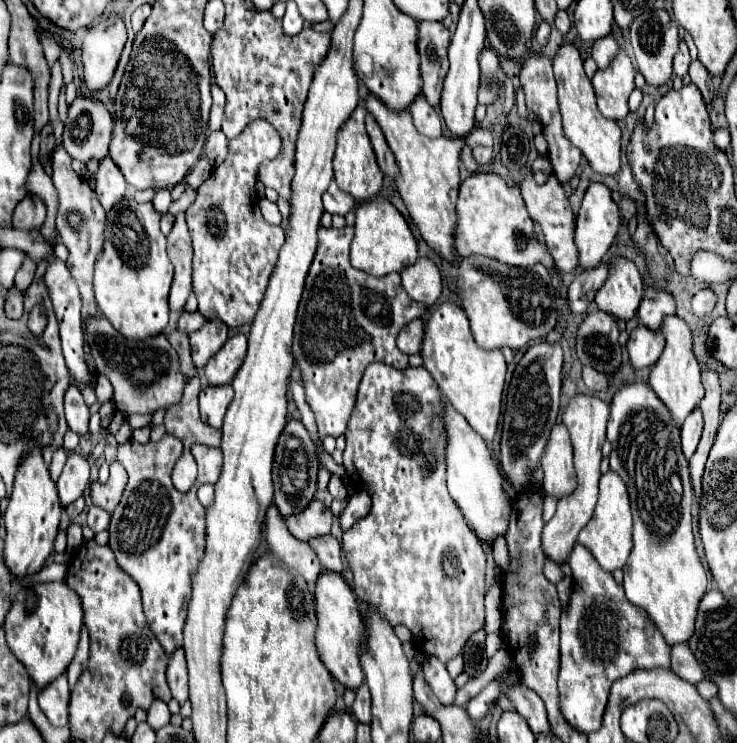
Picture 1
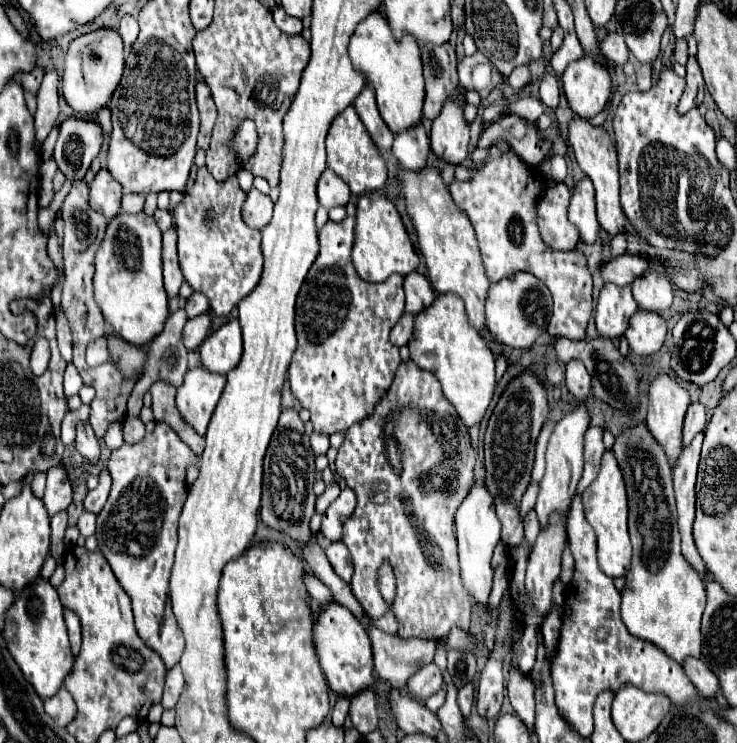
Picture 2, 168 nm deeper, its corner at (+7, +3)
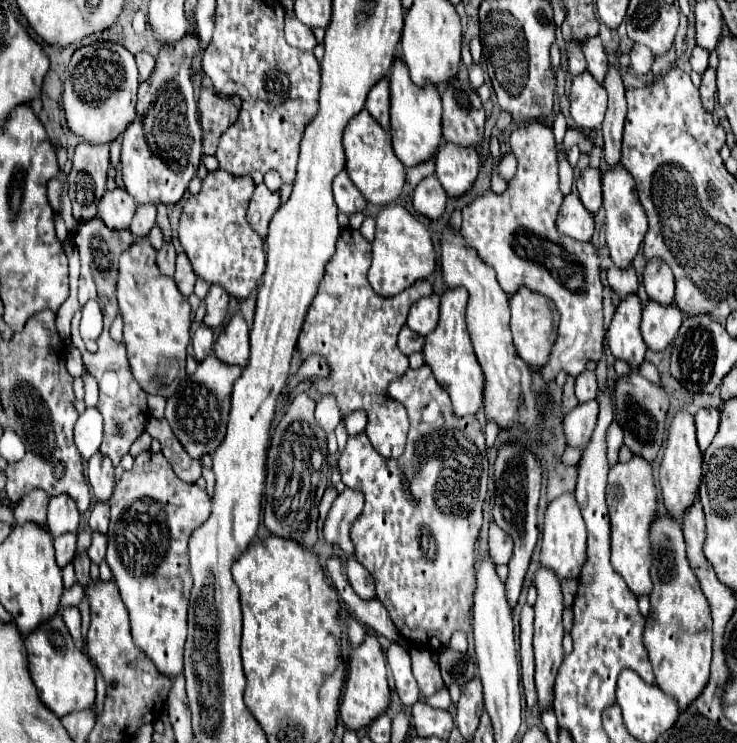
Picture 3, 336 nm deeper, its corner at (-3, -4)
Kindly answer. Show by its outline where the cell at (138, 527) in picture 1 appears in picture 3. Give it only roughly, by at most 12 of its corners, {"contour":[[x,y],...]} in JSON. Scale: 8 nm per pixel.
{"contour":[[144,451],[110,497],[106,561],[134,643],[184,671],[188,537],[210,497]]}

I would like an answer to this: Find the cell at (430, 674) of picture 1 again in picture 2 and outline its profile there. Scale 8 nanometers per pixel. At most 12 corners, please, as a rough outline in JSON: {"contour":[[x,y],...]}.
{"contour":[[436,664],[422,666],[406,684],[424,702],[442,686]]}

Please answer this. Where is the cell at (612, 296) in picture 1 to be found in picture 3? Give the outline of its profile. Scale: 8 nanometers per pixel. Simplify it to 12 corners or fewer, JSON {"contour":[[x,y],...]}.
{"contour":[[620,299],[606,331],[610,353],[638,367],[646,345],[640,335],[642,303]]}

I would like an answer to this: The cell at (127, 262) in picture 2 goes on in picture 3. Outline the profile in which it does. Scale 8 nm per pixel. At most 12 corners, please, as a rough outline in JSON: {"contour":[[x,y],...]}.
{"contour":[[148,237],[120,255],[132,375],[170,397],[186,377],[190,305]]}

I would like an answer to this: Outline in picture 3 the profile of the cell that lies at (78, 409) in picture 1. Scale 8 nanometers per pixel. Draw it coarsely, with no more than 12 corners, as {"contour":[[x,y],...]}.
{"contour":[[96,451],[86,477],[96,501],[108,501],[116,485],[110,457]]}

